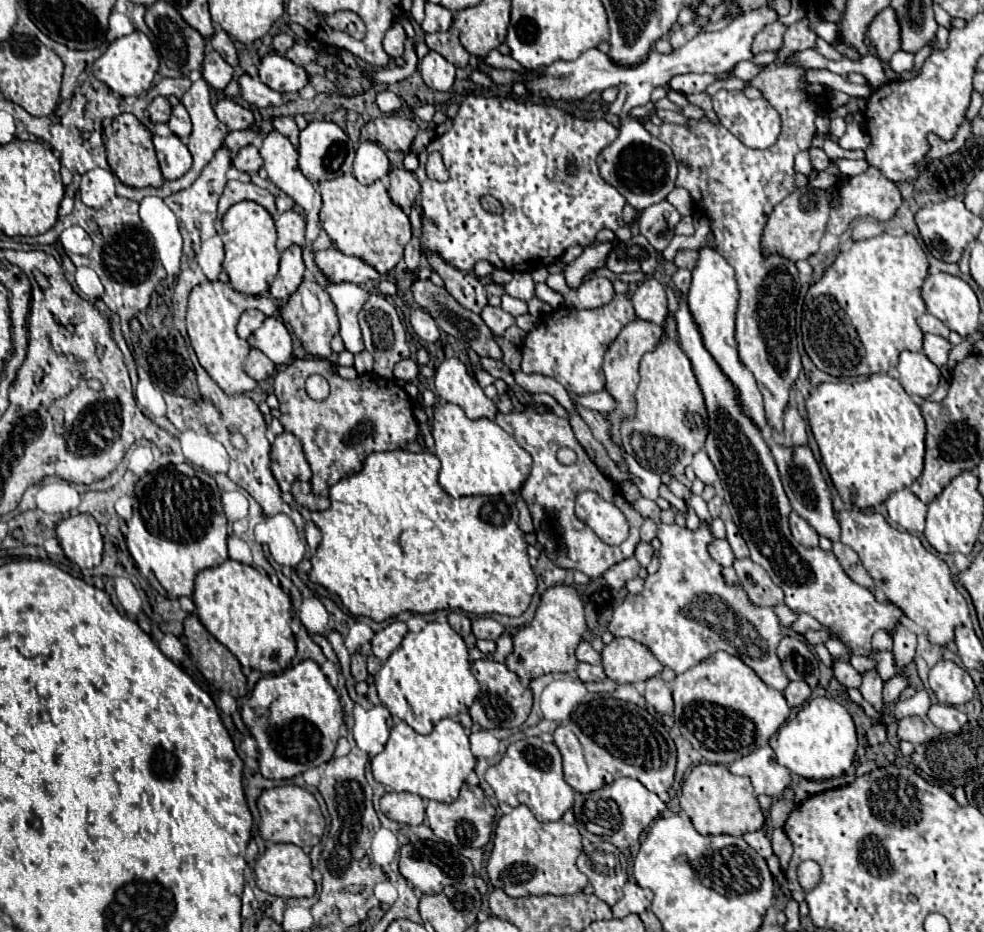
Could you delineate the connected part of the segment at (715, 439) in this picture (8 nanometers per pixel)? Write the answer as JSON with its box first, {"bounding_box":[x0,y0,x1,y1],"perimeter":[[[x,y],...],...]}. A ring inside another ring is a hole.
{"bounding_box":[675,300,903,656],"perimeter":[[[683,300],[675,318],[679,330],[679,344],[693,364],[693,372],[703,390],[705,406],[709,412],[709,436],[705,442],[705,450],[719,472],[725,500],[731,508],[733,522],[737,524],[741,536],[749,546],[751,560],[763,566],[773,578],[773,582],[783,588],[785,604],[791,610],[807,612],[827,628],[821,632],[805,632],[809,644],[825,642],[829,634],[837,634],[853,654],[869,656],[873,632],[881,628],[893,632],[893,626],[903,612],[891,602],[877,602],[867,588],[855,584],[845,574],[831,550],[827,552],[819,546],[803,548],[799,542],[791,540],[791,532],[787,528],[791,504],[787,494],[783,492],[771,450],[763,442],[759,428],[741,412],[735,386],[725,378],[713,356],[705,350],[701,334]]]}

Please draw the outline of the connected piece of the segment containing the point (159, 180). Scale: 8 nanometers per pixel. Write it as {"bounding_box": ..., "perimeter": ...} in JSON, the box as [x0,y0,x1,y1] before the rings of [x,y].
{"bounding_box":[105,114,163,188],"perimeter":[[[119,114],[111,120],[111,124],[105,128],[105,150],[113,174],[123,184],[135,188],[143,188],[143,186],[159,188],[163,184],[163,174],[159,170],[159,162],[153,150],[153,134],[133,114]]]}

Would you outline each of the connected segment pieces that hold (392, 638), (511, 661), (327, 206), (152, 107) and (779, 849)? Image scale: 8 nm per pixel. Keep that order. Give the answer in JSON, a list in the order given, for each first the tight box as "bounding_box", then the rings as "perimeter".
[{"bounding_box":[371,620,407,662],"perimeter":[[[401,620],[391,622],[387,628],[383,628],[381,632],[375,634],[375,638],[371,642],[373,654],[381,662],[385,662],[391,656],[391,652],[401,644],[401,640],[403,640],[405,634],[407,634],[407,624],[405,622],[401,622]]]},{"bounding_box":[505,584,585,682],"perimeter":[[[567,584],[551,586],[541,598],[533,622],[513,636],[513,652],[507,656],[505,664],[523,682],[547,672],[573,672],[577,668],[575,648],[581,642],[585,630],[585,606],[579,592]]]},{"bounding_box":[319,174,411,276],"perimeter":[[[341,174],[333,180],[319,184],[323,208],[321,226],[331,236],[337,250],[349,256],[357,256],[373,266],[381,276],[395,268],[403,258],[403,248],[411,240],[411,222],[407,214],[389,198],[381,180],[365,186],[359,184],[353,174]]]},{"bounding_box":[149,96,171,124],"perimeter":[[[157,96],[153,98],[153,102],[149,104],[149,114],[151,114],[151,122],[153,124],[159,124],[159,122],[169,122],[171,118],[171,104],[167,98],[163,96]]]},{"bounding_box":[771,828,793,870],"perimeter":[[[777,828],[771,836],[771,844],[774,854],[779,858],[782,870],[787,870],[793,853],[793,847],[783,828]]]}]

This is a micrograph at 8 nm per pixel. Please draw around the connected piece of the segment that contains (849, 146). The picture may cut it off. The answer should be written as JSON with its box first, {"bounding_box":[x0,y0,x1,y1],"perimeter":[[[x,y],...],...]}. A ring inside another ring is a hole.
{"bounding_box":[839,114,869,150],"perimeter":[[[854,114],[845,116],[845,124],[847,124],[847,130],[839,138],[839,146],[845,150],[867,150],[869,148],[869,136],[861,134],[859,124],[854,120]]]}

